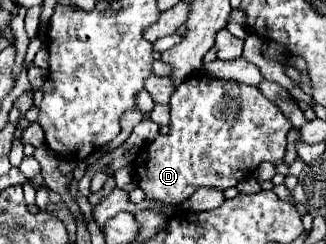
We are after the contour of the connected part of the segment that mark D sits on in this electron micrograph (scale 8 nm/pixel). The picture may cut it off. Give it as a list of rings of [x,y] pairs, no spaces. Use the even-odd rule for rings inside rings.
[[[200,73],[186,79],[180,87],[176,87],[176,91],[172,93],[170,107],[170,133],[158,135],[154,141],[142,145],[136,157],[138,187],[146,193],[146,199],[150,201],[180,205],[200,187],[226,191],[228,187],[234,187],[238,181],[254,173],[262,161],[280,165],[284,159],[286,135],[292,129],[292,123],[282,115],[282,111],[272,101],[268,101],[260,93],[258,87],[244,85],[238,81],[214,79],[206,73]]]

